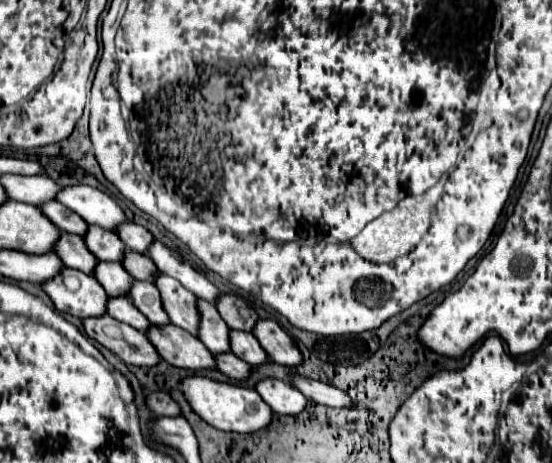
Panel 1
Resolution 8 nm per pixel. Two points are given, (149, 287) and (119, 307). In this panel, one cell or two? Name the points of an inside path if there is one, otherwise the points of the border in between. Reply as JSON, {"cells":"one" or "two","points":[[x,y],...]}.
{"cells":"two","points":[[130,297],[133,304],[148,318],[152,325]]}

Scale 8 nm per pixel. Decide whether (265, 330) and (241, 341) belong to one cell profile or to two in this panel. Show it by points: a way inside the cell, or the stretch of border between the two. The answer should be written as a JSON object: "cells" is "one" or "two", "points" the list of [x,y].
{"cells":"two","points":[[252,333],[255,335],[255,338],[259,339],[261,346],[267,351],[267,354],[271,357],[271,361]]}

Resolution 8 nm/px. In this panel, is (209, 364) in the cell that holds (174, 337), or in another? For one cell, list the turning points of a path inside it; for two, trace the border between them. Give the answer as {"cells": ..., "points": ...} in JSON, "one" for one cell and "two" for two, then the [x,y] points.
{"cells":"one","points":[[207,358]]}

